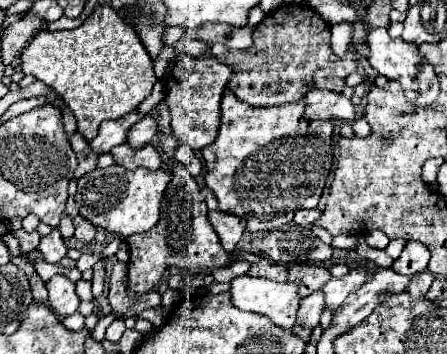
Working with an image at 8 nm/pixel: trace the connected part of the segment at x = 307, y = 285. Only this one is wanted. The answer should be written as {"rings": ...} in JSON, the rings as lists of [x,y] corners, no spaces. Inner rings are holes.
{"rings":[[[296,265],[292,269],[288,269],[288,281],[298,281],[300,283],[300,297],[306,297],[318,289],[322,289],[322,285],[326,285],[332,279],[332,275],[328,273],[328,269],[316,267],[316,265]]]}

